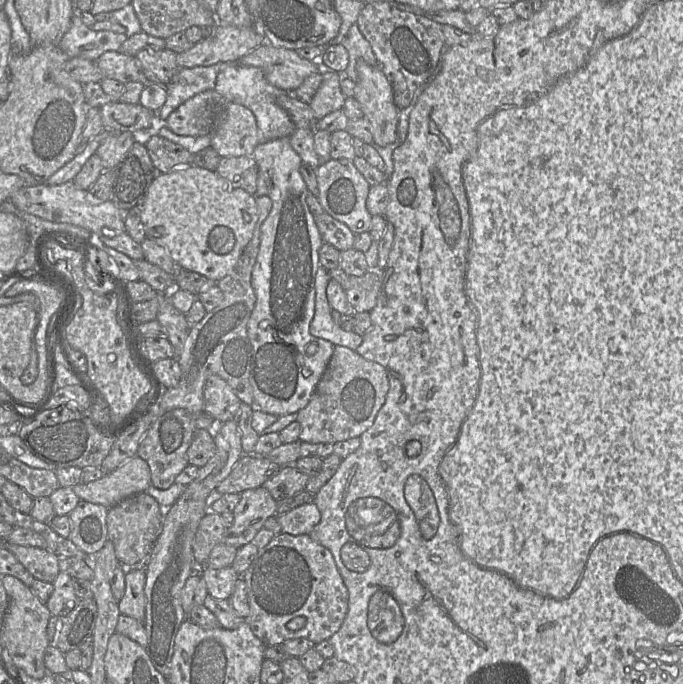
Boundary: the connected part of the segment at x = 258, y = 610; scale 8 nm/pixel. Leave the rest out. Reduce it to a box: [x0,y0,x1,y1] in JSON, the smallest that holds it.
[241,533,349,646]

